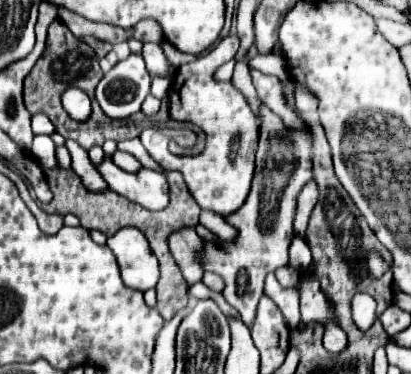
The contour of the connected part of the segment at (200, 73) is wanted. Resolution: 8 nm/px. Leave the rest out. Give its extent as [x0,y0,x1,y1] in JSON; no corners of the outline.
[140,35,258,217]

